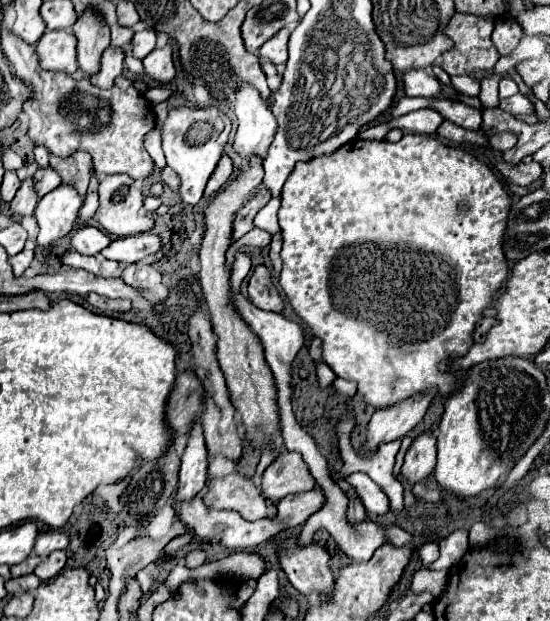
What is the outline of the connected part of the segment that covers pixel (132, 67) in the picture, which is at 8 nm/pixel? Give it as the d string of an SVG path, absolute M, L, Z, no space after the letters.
M128 44L123 48L124 50L128 50L125 53L126 68L128 68L132 74L142 74L142 72L144 72L144 68L142 68L142 62L140 62L138 58L134 58L134 56L132 56L131 46Z

